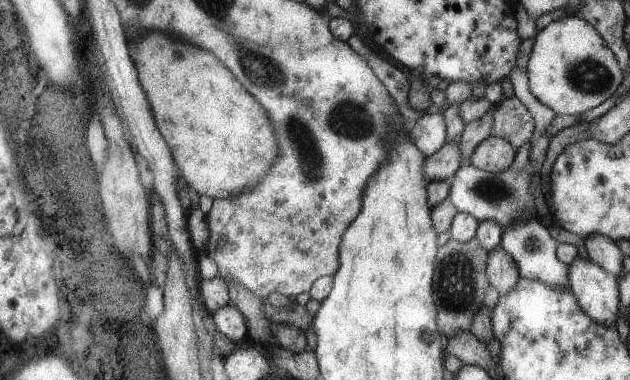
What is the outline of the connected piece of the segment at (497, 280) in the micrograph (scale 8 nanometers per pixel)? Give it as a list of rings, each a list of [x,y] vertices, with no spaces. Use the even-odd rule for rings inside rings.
[[[500,246],[489,254],[486,274],[490,277],[491,286],[496,289],[499,295],[509,293],[518,284],[520,277],[515,261]]]

